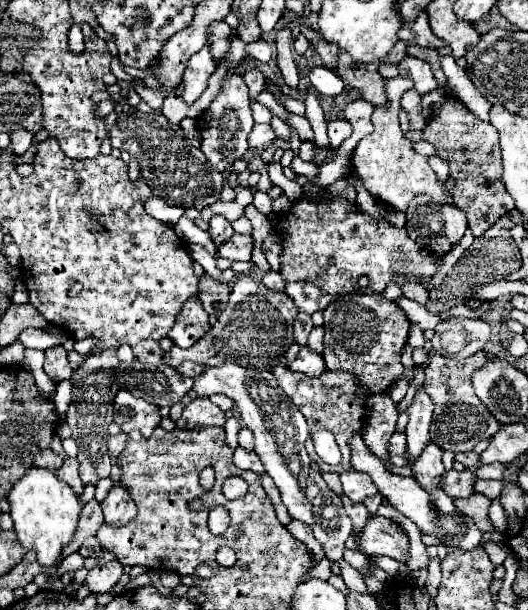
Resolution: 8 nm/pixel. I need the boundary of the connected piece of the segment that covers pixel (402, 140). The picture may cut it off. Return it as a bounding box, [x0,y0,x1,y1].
[352,76,446,212]

